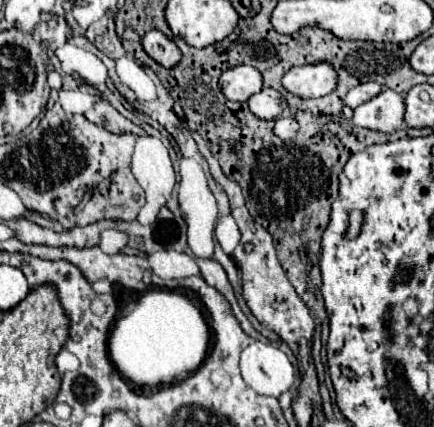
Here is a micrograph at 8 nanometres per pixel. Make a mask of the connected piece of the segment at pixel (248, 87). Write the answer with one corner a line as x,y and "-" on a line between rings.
236,66
220,76
220,88
232,102
246,102
262,90
262,76
252,66

